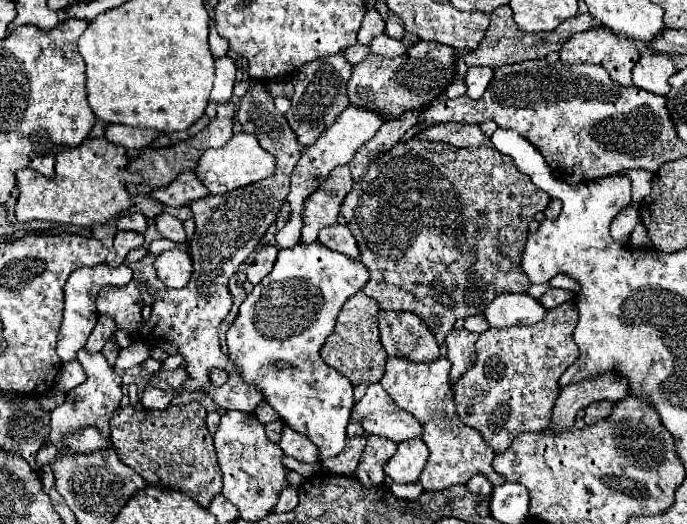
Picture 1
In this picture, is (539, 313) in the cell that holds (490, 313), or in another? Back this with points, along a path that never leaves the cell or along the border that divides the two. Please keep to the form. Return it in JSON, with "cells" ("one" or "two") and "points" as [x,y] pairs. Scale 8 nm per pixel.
{"cells":"one","points":[[497,305]]}

